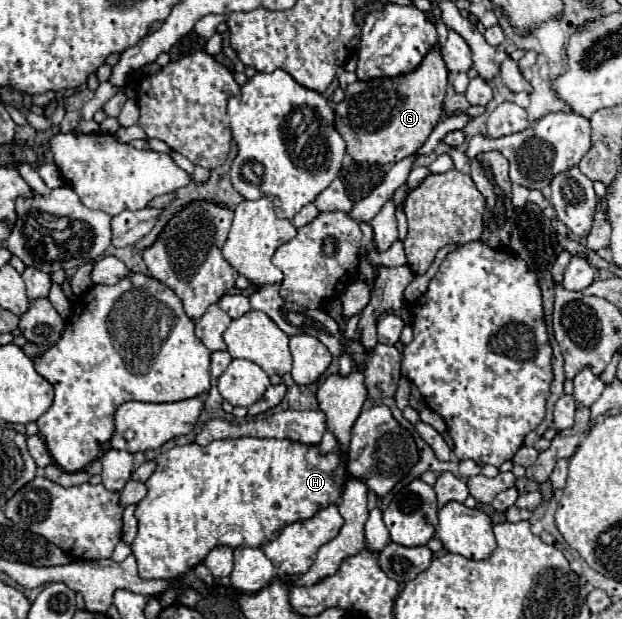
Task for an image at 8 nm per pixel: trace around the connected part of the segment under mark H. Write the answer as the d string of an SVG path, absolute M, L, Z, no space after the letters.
M372 406L362 412L352 426L352 438L346 458L340 450L322 454L318 446L308 446L292 440L276 438L226 438L212 440L206 446L184 444L174 446L154 458L156 468L146 480L148 494L136 504L138 534L132 542L132 554L138 560L138 574L142 580L170 580L178 582L188 570L202 564L208 552L218 544L226 532L240 532L244 546L260 548L278 538L278 534L292 522L308 520L318 510L334 504L342 496L348 478L362 480L378 498L386 496L418 462L418 446L414 436L402 428L388 406Z

